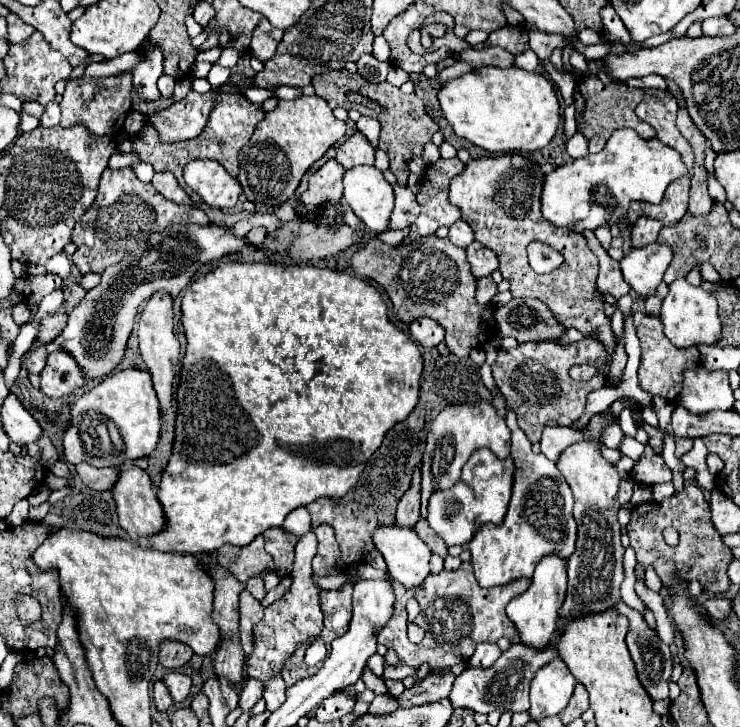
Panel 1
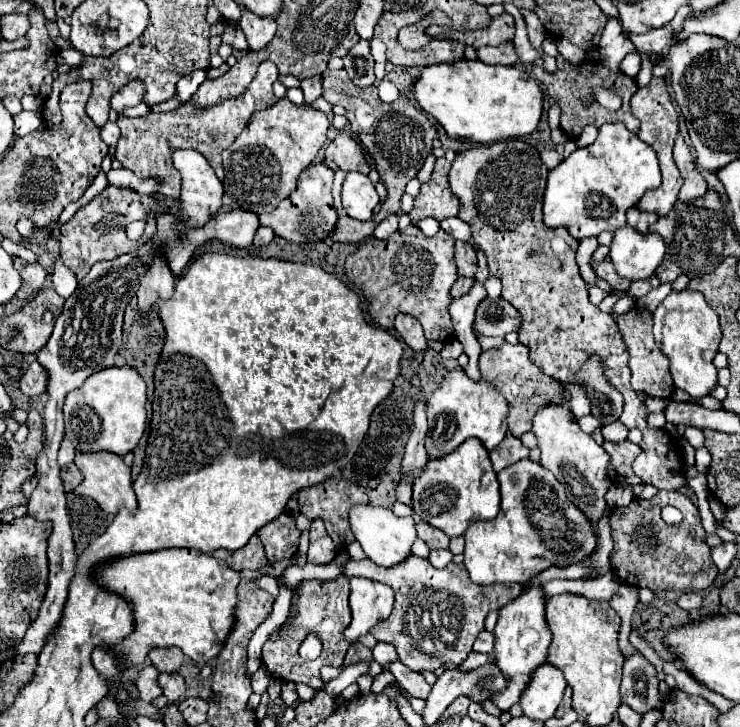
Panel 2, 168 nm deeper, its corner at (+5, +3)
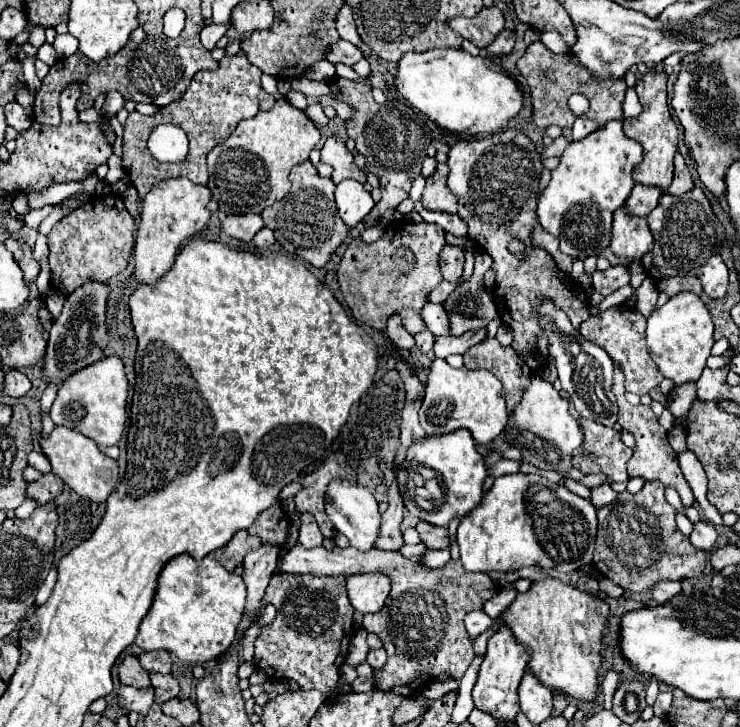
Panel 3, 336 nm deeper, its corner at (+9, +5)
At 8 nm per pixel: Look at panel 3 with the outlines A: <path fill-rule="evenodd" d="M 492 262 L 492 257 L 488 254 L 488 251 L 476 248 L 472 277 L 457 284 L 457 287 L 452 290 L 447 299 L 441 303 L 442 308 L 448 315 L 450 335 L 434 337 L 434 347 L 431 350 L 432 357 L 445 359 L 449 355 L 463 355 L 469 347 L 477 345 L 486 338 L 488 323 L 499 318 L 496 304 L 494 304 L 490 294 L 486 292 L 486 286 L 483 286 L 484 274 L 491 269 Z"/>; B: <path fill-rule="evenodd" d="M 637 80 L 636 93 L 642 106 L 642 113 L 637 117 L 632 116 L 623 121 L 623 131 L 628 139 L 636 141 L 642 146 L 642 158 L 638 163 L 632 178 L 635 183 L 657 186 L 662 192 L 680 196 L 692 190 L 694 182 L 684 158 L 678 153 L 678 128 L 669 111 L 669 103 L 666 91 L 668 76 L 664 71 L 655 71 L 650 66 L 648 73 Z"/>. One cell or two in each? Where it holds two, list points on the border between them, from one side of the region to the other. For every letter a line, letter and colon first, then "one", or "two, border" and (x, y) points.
A: two, border (486, 327), (472, 328), (458, 336), (450, 335)
B: two, border (677, 152), (672, 161), (672, 178), (665, 192)

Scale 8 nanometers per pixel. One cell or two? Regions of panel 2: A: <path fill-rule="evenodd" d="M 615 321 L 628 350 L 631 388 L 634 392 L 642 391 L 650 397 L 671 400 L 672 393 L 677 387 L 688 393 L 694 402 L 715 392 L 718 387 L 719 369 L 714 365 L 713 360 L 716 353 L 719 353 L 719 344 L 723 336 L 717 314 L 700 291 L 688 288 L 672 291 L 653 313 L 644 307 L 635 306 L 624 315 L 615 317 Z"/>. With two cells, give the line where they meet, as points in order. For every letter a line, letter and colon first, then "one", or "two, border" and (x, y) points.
A: two, border (653, 313), (652, 333), (655, 344), (669, 360), (669, 373), (675, 386)

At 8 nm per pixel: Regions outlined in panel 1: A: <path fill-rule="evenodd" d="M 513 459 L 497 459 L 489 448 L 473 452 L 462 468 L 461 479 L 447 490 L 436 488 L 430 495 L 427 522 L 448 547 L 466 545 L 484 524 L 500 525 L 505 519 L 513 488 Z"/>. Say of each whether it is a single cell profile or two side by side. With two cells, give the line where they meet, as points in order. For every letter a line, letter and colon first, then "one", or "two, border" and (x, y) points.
A: one

